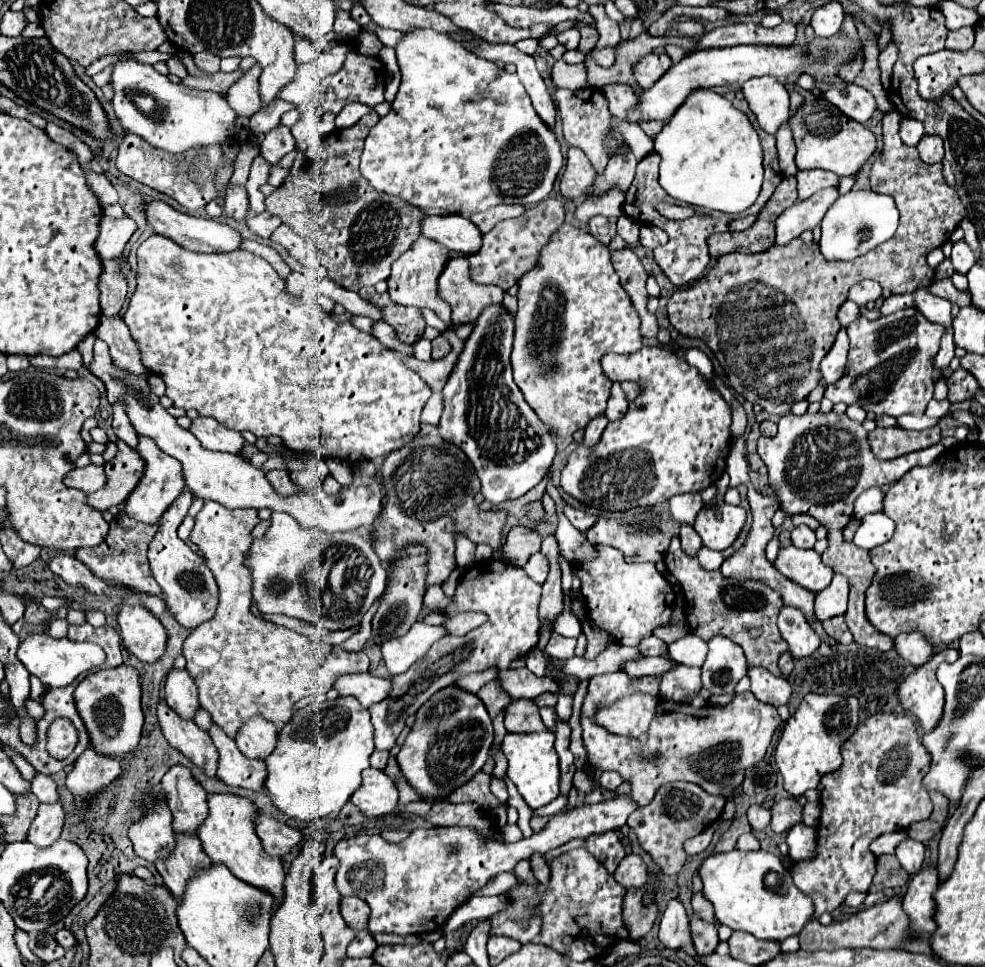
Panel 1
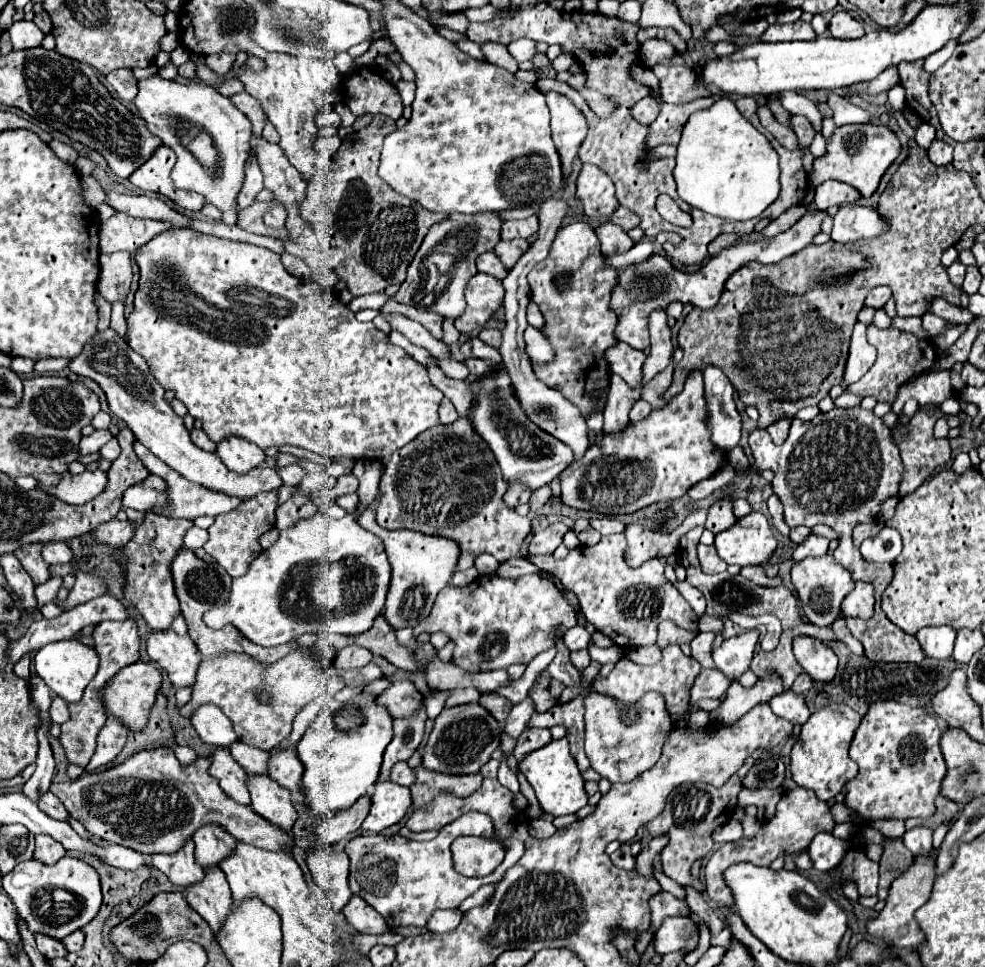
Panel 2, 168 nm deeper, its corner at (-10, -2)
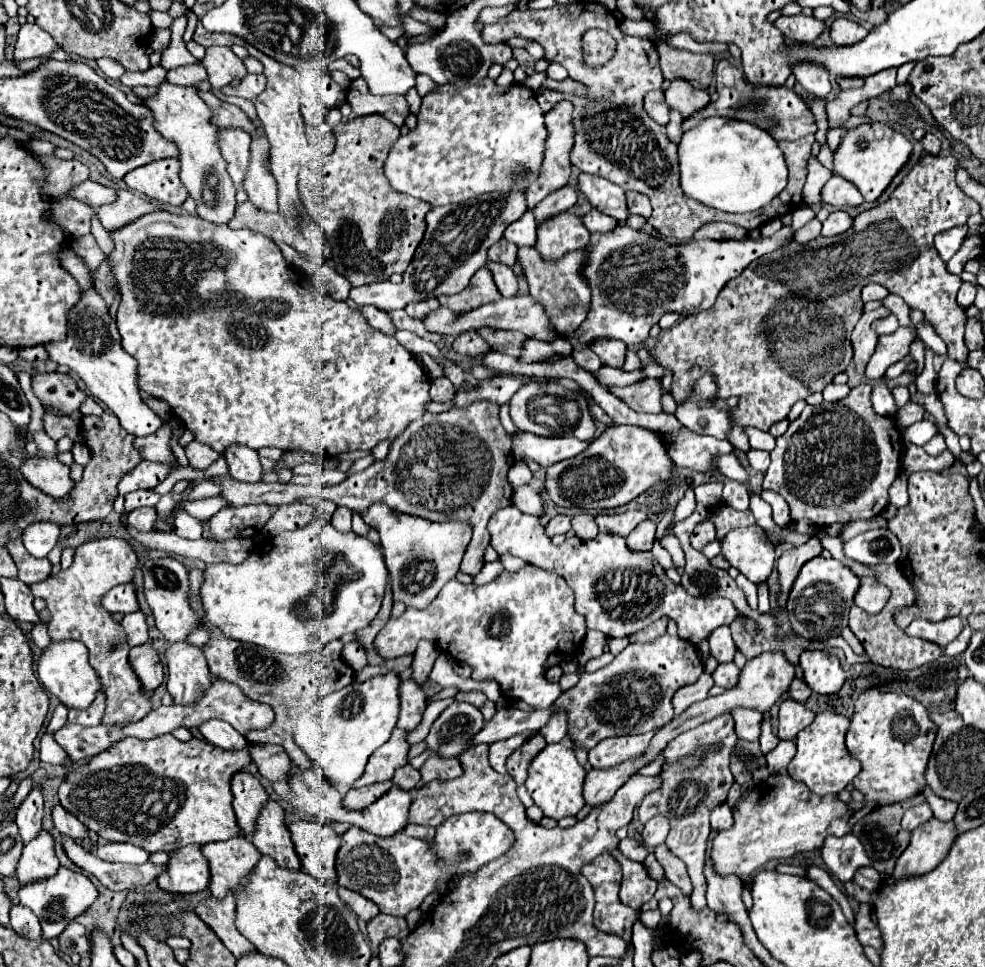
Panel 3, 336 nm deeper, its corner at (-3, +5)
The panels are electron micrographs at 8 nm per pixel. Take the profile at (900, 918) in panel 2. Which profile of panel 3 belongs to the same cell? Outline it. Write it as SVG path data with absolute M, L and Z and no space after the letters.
M930 818L926 824L920 824L920 828L912 832L910 846L896 862L894 876L900 878L904 874L928 874L948 856L956 838L958 832L952 820L942 822Z

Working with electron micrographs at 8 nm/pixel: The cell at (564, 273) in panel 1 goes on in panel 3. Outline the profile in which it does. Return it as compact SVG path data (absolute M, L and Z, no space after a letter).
M562 212L544 222L538 222L536 250L542 252L544 258L562 258L566 252L586 248L588 236L590 232L578 216Z

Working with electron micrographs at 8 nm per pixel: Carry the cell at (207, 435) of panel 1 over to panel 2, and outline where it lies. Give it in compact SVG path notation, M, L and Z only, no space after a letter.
M229 435L223 441L219 441L215 453L235 473L247 473L265 459L263 449L255 447L255 443L249 443L247 439L237 435Z

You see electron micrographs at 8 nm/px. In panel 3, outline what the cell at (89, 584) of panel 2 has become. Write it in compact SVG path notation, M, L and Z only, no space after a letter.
M108 536L90 540L78 546L74 562L68 570L50 574L48 580L36 582L30 586L34 596L42 596L48 602L50 622L48 634L54 642L60 640L80 640L90 650L90 664L102 678L104 694L108 698L108 708L104 722L106 724L124 724L138 718L144 718L152 710L152 698L144 694L142 682L130 666L126 634L120 622L112 620L112 614L104 610L100 598L114 586L132 582L134 570L138 566L138 556L132 544L124 538Z

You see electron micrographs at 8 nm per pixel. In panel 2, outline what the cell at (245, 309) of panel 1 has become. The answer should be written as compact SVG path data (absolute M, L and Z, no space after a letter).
M167 229L153 237L147 245L143 245L137 251L135 257L139 269L141 269L141 279L139 279L139 291L135 293L135 309L129 315L129 345L147 361L149 371L153 377L159 381L163 389L171 389L179 401L187 407L187 411L203 421L203 431L211 437L211 441L219 441L229 435L239 435L249 439L261 449L267 449L271 445L281 447L281 445L297 445L307 451L319 453L323 457L349 457L353 461L359 459L379 459L387 461L391 455L411 443L419 433L431 429L437 425L437 409L443 399L443 393L431 385L429 375L421 363L417 363L409 353L405 353L401 347L391 345L387 341L387 335L379 331L373 323L361 323L355 319L355 313L343 305L335 295L325 291L321 285L315 281L307 279L297 279L289 275L279 259L277 253L249 245L249 243L239 243L239 241L229 241L229 239L219 239L203 233L195 233L191 229Z

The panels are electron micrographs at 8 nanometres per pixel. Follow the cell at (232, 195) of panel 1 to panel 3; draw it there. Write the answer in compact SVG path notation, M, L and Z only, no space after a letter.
M218 128L218 146L228 164L228 174L242 186L250 158L250 136L242 128Z

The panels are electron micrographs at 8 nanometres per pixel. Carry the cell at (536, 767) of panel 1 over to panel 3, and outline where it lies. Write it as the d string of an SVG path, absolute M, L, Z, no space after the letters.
M548 744L540 752L540 756L536 756L536 760L532 760L526 788L528 788L534 804L544 812L544 816L560 820L566 816L576 816L582 810L582 806L586 804L584 796L582 796L584 778L586 778L586 770L582 768L582 764L578 764L572 748L566 748L564 744Z

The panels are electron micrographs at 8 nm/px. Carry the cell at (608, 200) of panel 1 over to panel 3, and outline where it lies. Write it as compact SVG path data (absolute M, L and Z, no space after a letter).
M672 112L672 120L666 126L666 130L668 130L668 138L678 144L680 138L682 138L682 134L684 134L684 130L682 130L682 116L676 114L676 112Z

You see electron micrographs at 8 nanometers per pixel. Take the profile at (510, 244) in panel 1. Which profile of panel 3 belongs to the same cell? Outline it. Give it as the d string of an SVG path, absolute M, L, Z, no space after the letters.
M502 238L488 250L488 258L492 262L500 262L512 268L516 264L516 244L508 244L508 240Z

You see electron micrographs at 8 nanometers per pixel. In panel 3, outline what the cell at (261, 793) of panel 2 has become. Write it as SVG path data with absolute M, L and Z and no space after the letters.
M270 800L264 814L260 814L258 828L250 840L264 856L274 858L280 868L302 870L300 858L290 840L290 832L284 824L284 810L274 800Z

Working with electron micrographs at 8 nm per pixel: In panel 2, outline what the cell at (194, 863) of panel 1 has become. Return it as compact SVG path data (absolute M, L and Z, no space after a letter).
M207 867L205 877L199 883L187 887L185 899L189 907L211 925L213 931L219 929L233 901L225 873L219 867Z

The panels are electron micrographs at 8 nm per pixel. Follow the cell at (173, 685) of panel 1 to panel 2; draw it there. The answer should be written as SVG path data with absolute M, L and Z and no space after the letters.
M203 703L191 713L191 725L199 733L199 737L209 745L229 747L237 739L231 721L223 715L219 707L211 703Z

